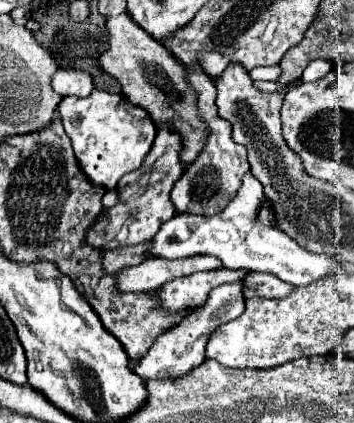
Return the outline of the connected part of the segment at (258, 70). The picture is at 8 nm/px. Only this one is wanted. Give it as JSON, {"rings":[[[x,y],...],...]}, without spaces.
{"rings":[[[278,65],[256,67],[254,70],[250,70],[252,80],[276,81],[280,74],[281,70]]]}

